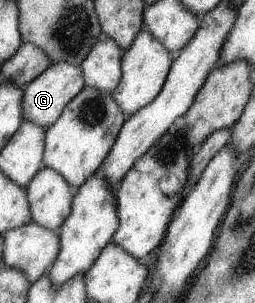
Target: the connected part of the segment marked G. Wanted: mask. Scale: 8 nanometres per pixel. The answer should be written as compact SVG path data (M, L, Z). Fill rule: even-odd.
M51 64L36 79L22 87L22 117L24 121L32 121L36 125L50 128L61 118L61 114L68 107L69 102L74 100L74 97L77 97L85 87L84 74L79 65Z

